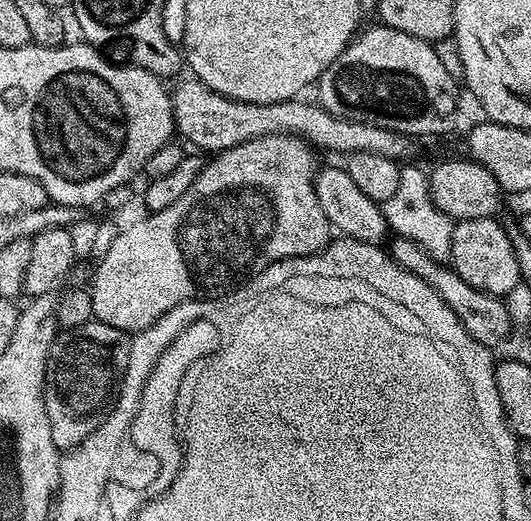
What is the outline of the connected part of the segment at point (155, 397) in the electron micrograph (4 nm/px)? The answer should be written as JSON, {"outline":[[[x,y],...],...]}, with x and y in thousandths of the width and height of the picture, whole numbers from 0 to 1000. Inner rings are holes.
{"outline":[[[392,608],[375,612],[365,618],[354,630],[350,630],[335,649],[318,660],[318,664],[305,678],[290,701],[288,714],[282,716],[279,729],[271,739],[271,747],[264,758],[264,777],[256,787],[256,798],[252,800],[239,837],[252,846],[271,846],[271,843],[256,843],[258,839],[286,839],[286,827],[298,827],[298,831],[324,831],[324,820],[320,820],[320,789],[324,789],[324,766],[331,758],[331,739],[339,731],[339,720],[343,712],[350,708],[350,701],[395,674],[407,666],[407,655],[411,655],[411,643],[407,643],[407,631],[399,624],[392,624]]]}

